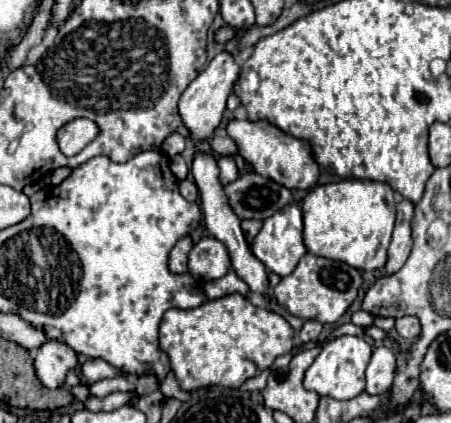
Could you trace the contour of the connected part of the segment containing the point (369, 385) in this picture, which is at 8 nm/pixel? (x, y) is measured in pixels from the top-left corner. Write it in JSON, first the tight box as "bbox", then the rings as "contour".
{"bbox":[366,347,396,395],"contour":[[[376,347],[366,369],[366,393],[380,395],[392,387],[396,375],[396,353],[390,347]]]}

